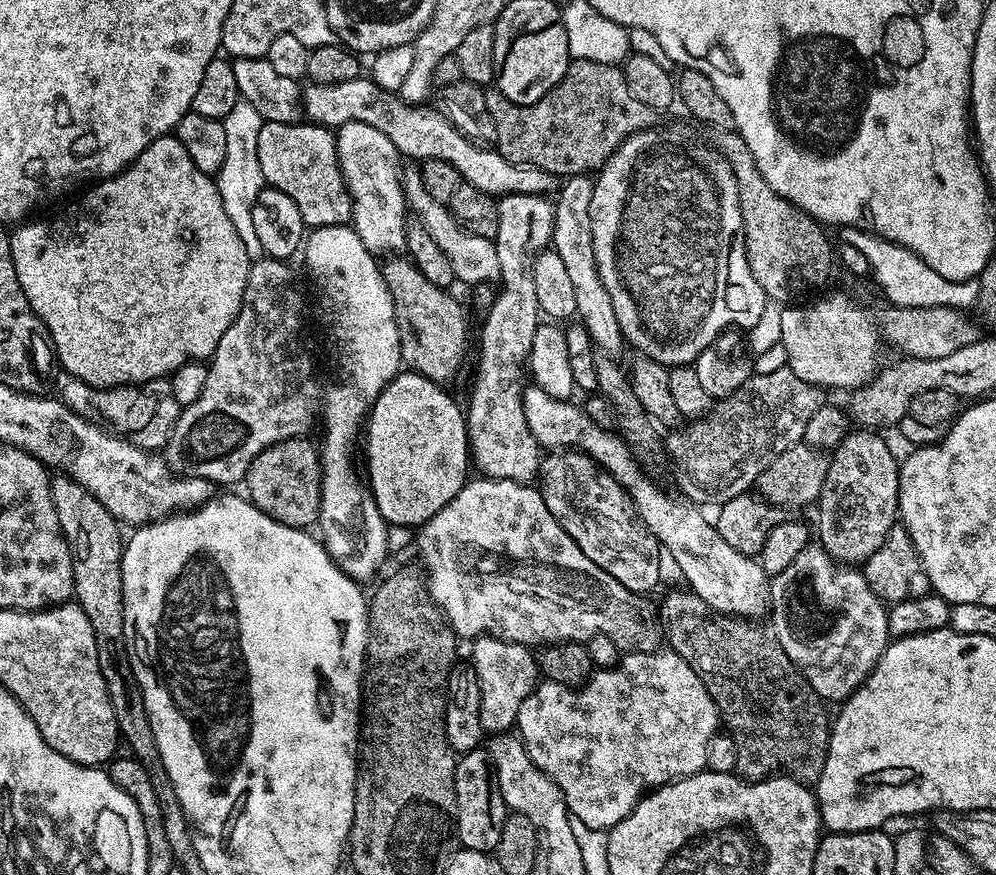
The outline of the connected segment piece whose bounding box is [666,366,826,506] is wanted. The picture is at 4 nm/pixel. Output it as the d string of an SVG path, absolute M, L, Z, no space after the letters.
M780 366L761 376L760 373L753 374L742 387L734 390L734 394L717 399L703 416L693 419L689 428L669 431L666 436L666 452L669 457L672 455L676 480L685 492L683 495L697 506L719 506L730 498L745 495L755 485L762 470L766 470L766 466L770 466L770 462L774 462L782 450L803 441L806 422L825 396L825 389L817 384L802 382L798 374L791 372L787 366Z

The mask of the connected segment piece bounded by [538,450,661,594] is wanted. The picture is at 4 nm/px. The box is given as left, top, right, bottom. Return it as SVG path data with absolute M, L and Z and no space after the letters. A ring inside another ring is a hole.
M579 450L549 451L540 466L538 487L550 514L554 514L556 521L564 527L566 534L570 534L570 538L574 538L582 554L586 554L586 558L590 558L594 566L602 566L606 574L618 578L618 582L622 582L622 586L626 586L631 592L648 594L652 587L660 584L658 556L661 545L656 541L656 535L640 520L636 502L628 496L628 491L592 457Z

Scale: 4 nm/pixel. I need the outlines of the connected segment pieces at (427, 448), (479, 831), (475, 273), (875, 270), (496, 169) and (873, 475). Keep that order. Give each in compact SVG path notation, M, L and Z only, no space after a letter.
M401 370L392 381L378 394L378 398L372 404L372 411L368 413L366 421L366 440L368 436L368 472L366 471L366 480L372 489L378 510L382 514L384 523L389 526L397 524L400 528L412 528L426 523L442 506L446 506L454 499L457 494L464 489L465 484L470 479L470 453L468 450L468 422L466 412L463 407L460 408L447 396L445 389L441 385L435 384L430 378L411 370Z
M483 747L473 752L463 753L456 761L454 774L454 794L456 795L456 839L470 850L487 854L495 853L498 838L502 838L502 822L510 814L510 809L504 803L496 767L492 765L492 755Z
M405 171L402 176L404 182L404 198L408 201L409 209L430 230L430 238L438 242L438 246L450 258L450 266L454 266L454 274L457 281L464 286L471 286L478 283L489 283L500 280L500 263L498 262L498 250L493 241L482 238L478 234L470 234L452 216L446 204L434 202L430 194L426 194L426 188L422 186L419 171Z
M840 228L840 244L858 246L866 254L870 267L871 279L876 279L878 287L884 291L889 305L898 308L958 308L968 310L979 298L979 282L974 280L947 280L938 270L930 270L918 254L906 250L900 244L873 236L861 228Z
M370 78L337 84L309 83L307 87L302 92L302 108L311 123L329 130L339 130L343 124L355 120L366 122L366 126L382 130L382 134L394 142L401 157L413 156L416 162L450 162L450 166L458 170L463 183L478 186L478 190L486 194L497 198L514 194L547 197L557 187L557 177L551 176L546 170L529 164L515 164L502 158L502 154L491 147L481 146L477 141L465 138L435 107L409 104L401 100L397 93L379 88Z
M876 430L849 431L828 462L828 473L818 501L818 544L840 566L863 565L898 524L900 464L891 446L880 436L883 435Z

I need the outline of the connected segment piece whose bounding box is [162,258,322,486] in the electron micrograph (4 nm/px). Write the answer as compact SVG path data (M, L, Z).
M260 258L253 263L250 274L246 278L246 290L242 298L242 306L238 310L230 330L226 330L226 334L222 334L222 342L218 342L215 354L210 357L208 373L206 374L206 386L202 389L202 395L199 396L198 402L194 402L189 408L181 411L178 422L172 431L172 436L162 449L163 459L175 475L197 476L203 480L212 481L213 485L216 486L236 484L239 480L241 483L248 475L250 462L254 462L254 458L258 458L258 454L262 450L266 450L283 440L288 440L292 436L307 437L309 435L308 431L315 424L317 427L318 417L322 412L322 400L318 395L318 388L316 392L316 376L312 373L312 360L304 353L304 348L300 345L300 304L296 301L296 288L292 285L292 276L288 273L288 266L285 261L271 258Z

